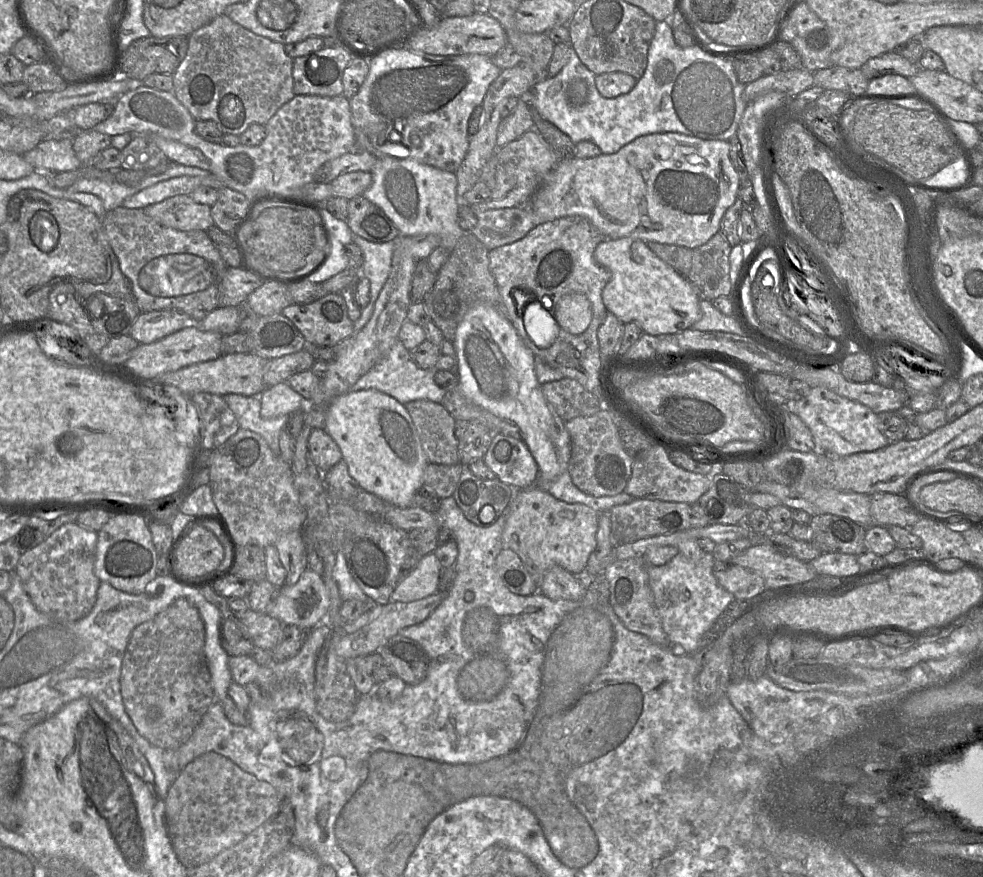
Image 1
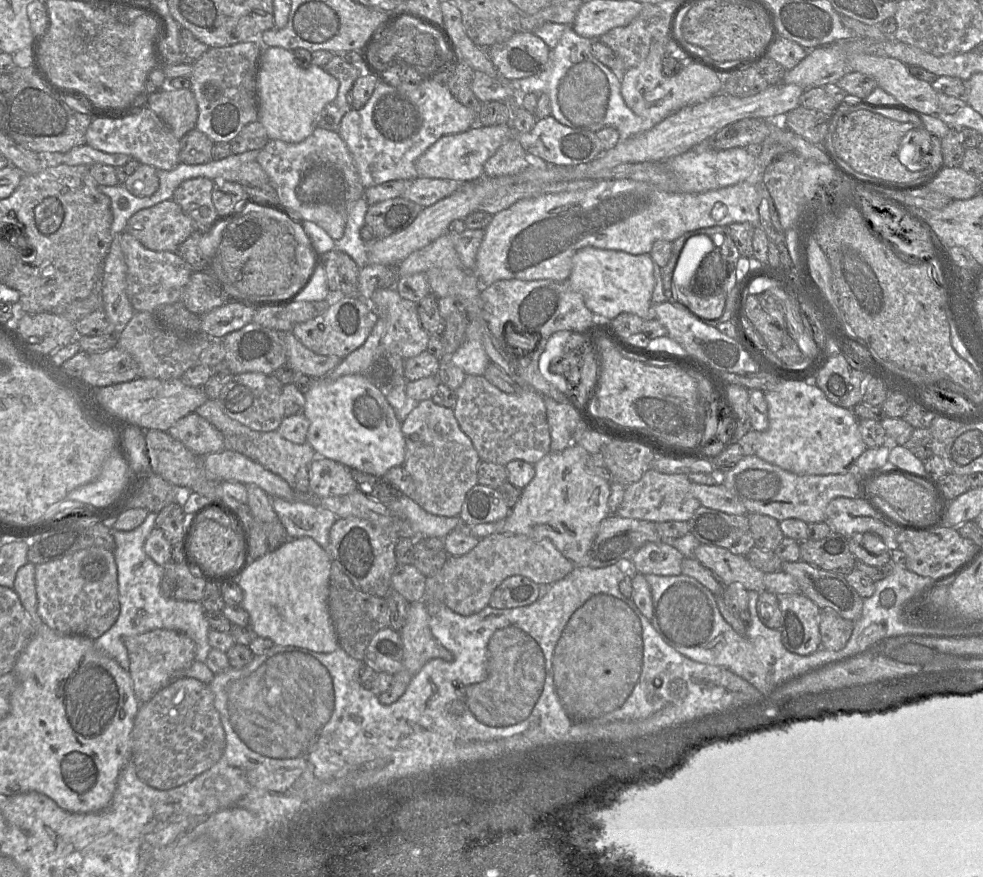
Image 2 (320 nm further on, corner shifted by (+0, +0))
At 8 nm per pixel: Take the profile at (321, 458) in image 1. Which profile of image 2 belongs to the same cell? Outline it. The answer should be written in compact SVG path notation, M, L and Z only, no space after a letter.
M315 455L309 466L313 497L343 496L357 490L350 469L343 464Z

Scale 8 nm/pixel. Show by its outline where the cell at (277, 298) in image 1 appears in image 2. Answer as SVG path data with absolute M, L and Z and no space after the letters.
M227 303L213 309L202 317L201 332L211 339L240 330L252 322L255 309L236 303Z

